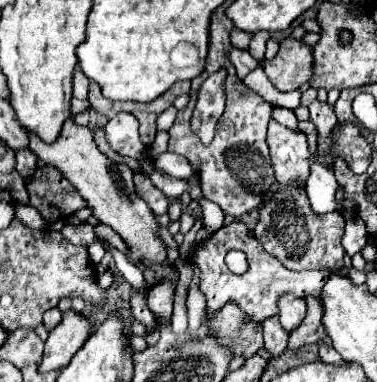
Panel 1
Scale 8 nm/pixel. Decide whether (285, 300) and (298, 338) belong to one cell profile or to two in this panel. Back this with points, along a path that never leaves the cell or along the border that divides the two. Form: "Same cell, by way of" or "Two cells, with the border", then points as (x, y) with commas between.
Two cells, with the border (289, 331), (292, 331), (294, 328), (297, 328), (301, 324), (301, 321), (306, 317), (307, 304), (305, 299)

